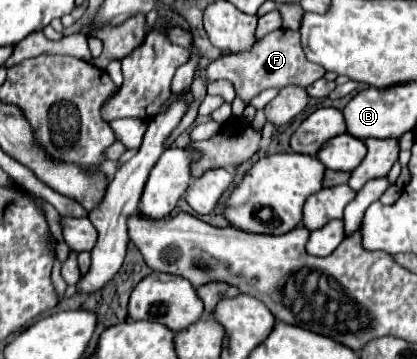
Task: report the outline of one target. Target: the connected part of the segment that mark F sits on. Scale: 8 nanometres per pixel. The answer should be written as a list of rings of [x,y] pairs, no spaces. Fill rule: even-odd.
[[[274,30],[270,34],[266,34],[264,38],[260,38],[256,42],[256,46],[252,50],[248,50],[248,54],[236,54],[236,56],[226,56],[226,58],[218,58],[216,62],[212,62],[206,70],[206,78],[208,82],[214,80],[230,80],[234,84],[236,96],[242,98],[242,102],[248,106],[250,100],[254,96],[258,96],[260,92],[268,90],[268,88],[286,88],[286,86],[300,86],[306,88],[312,82],[320,80],[324,76],[324,68],[318,64],[312,64],[304,58],[304,52],[300,50],[300,34],[294,30]]]

